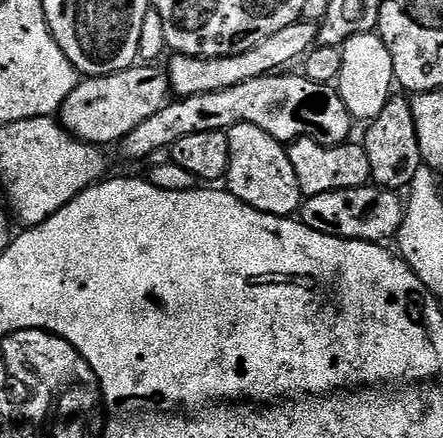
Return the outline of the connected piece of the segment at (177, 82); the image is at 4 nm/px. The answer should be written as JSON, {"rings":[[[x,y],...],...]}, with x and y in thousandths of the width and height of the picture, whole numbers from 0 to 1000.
{"rings":[[[677,43],[652,62],[625,71],[614,84],[587,94],[582,103],[560,110],[555,116],[533,119],[528,126],[470,132],[415,126],[388,128],[386,151],[375,151],[372,164],[381,178],[384,201],[393,210],[397,203],[404,210],[397,215],[406,224],[424,221],[438,212],[485,212],[492,203],[515,203],[521,194],[533,194],[546,185],[564,185],[569,176],[591,176],[614,162],[630,162],[655,151],[648,146],[655,139],[670,137],[675,128],[682,132],[713,100],[713,94],[713,50]]]}

